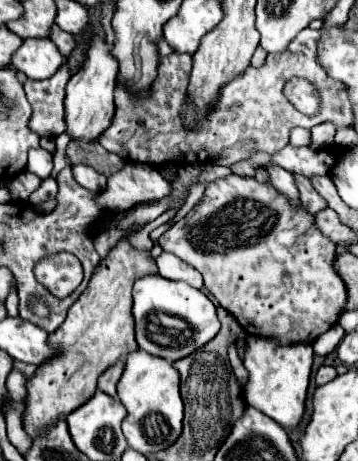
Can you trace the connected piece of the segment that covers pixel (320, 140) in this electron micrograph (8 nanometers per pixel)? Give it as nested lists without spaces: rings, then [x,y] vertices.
[[[322,123],[312,129],[312,145],[314,149],[322,149],[326,145],[334,145],[334,133],[336,125],[334,123]]]

